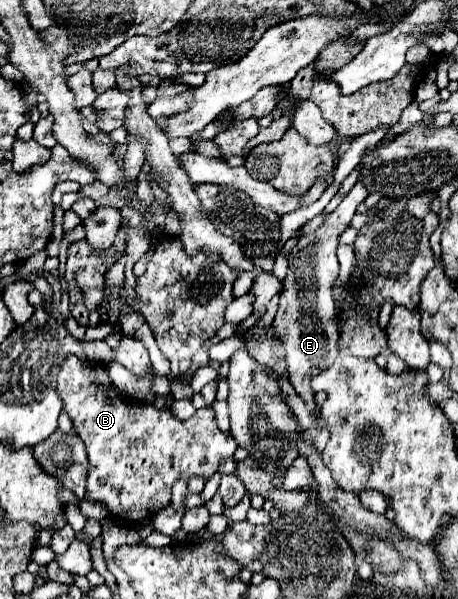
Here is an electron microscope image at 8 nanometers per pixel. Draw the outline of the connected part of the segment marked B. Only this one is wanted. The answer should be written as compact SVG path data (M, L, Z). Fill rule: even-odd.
M75 357L63 363L57 393L67 407L75 433L87 447L87 499L103 503L113 517L129 523L147 521L159 509L167 507L171 487L177 479L211 479L219 463L233 457L237 449L231 433L223 433L217 427L211 407L199 409L187 421L179 421L171 409L157 409L117 397L111 387L105 387L103 367L75 363ZM143 449L149 449L149 453L141 453Z

